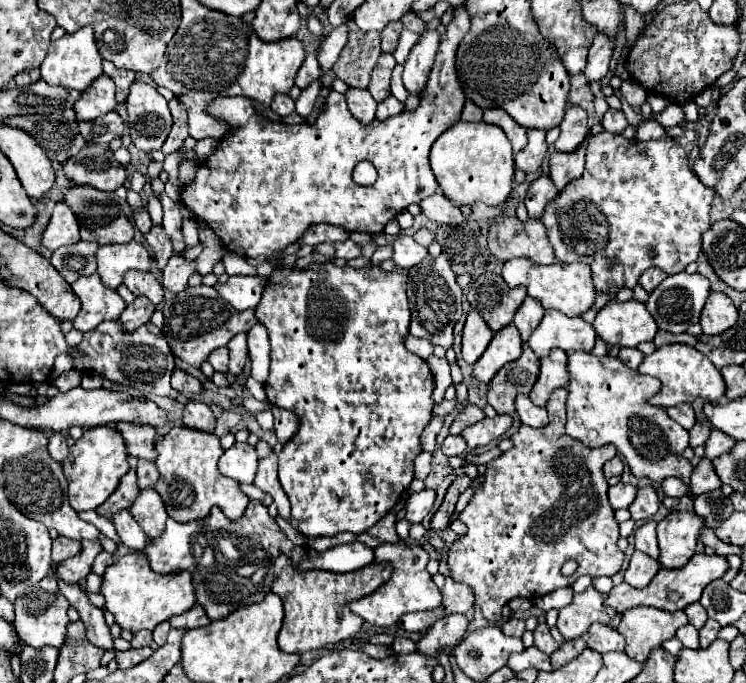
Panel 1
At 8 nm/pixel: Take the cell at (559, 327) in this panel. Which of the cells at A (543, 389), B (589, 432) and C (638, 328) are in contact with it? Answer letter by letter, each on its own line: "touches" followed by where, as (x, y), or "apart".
A: touches (554, 347)
B: touches (579, 350)
C: touches (594, 328)

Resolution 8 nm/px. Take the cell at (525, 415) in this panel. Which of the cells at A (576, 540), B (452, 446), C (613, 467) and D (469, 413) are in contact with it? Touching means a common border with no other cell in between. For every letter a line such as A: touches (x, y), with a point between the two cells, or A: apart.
A: touches (542, 425)
B: apart
C: apart
D: apart

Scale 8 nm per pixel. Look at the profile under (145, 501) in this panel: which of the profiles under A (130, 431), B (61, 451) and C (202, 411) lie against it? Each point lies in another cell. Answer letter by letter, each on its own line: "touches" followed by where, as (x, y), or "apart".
A: apart
B: apart
C: apart

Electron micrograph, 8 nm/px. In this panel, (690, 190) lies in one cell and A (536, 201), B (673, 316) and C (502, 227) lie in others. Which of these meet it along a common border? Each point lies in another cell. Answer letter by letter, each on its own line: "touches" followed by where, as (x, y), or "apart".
A: touches (546, 203)
B: touches (675, 273)
C: touches (548, 239)

